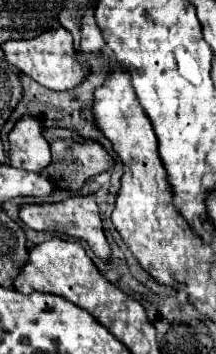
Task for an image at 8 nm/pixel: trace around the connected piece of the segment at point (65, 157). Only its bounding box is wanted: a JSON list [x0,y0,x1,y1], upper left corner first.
[45,127,115,191]

